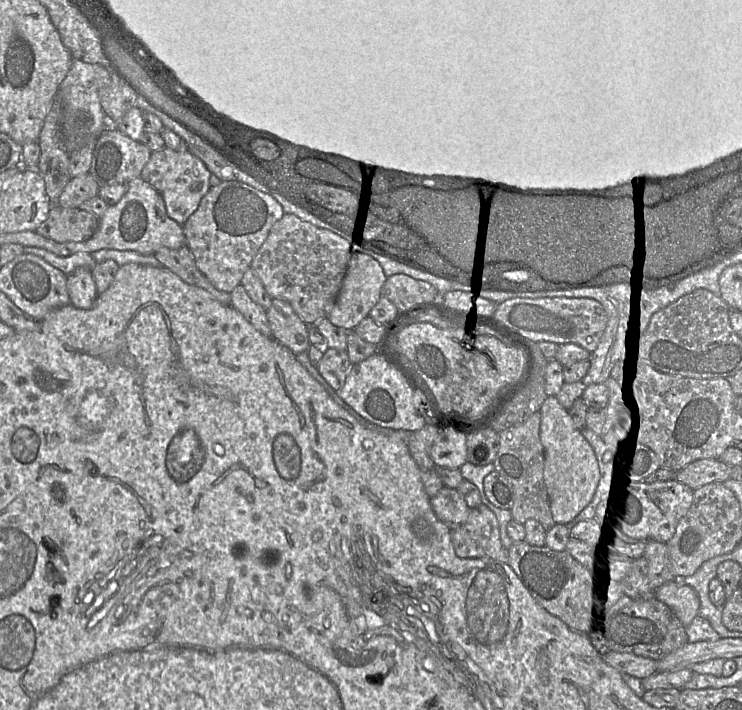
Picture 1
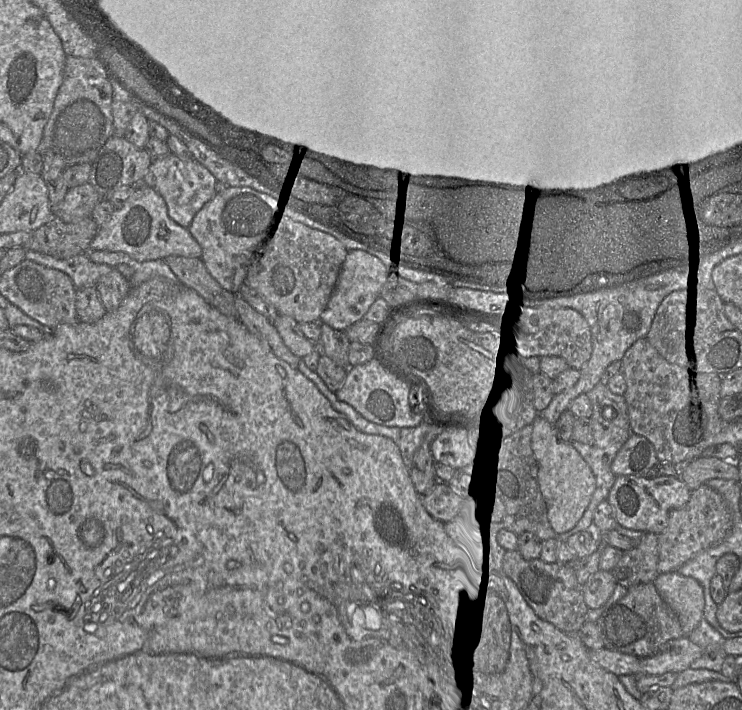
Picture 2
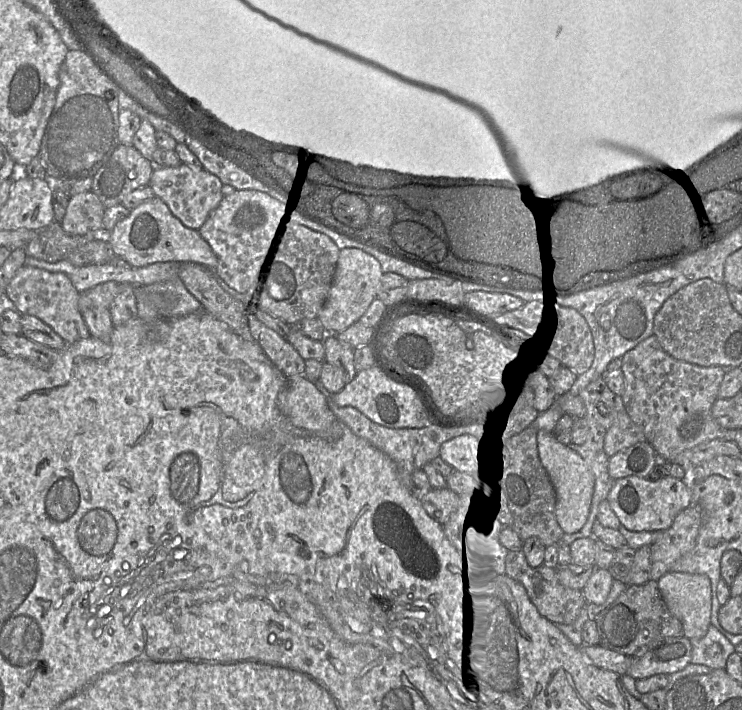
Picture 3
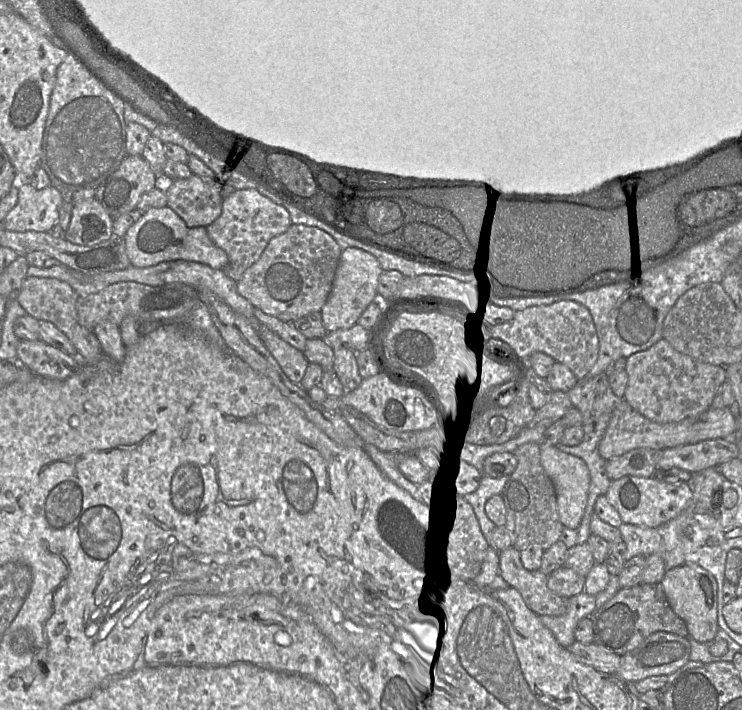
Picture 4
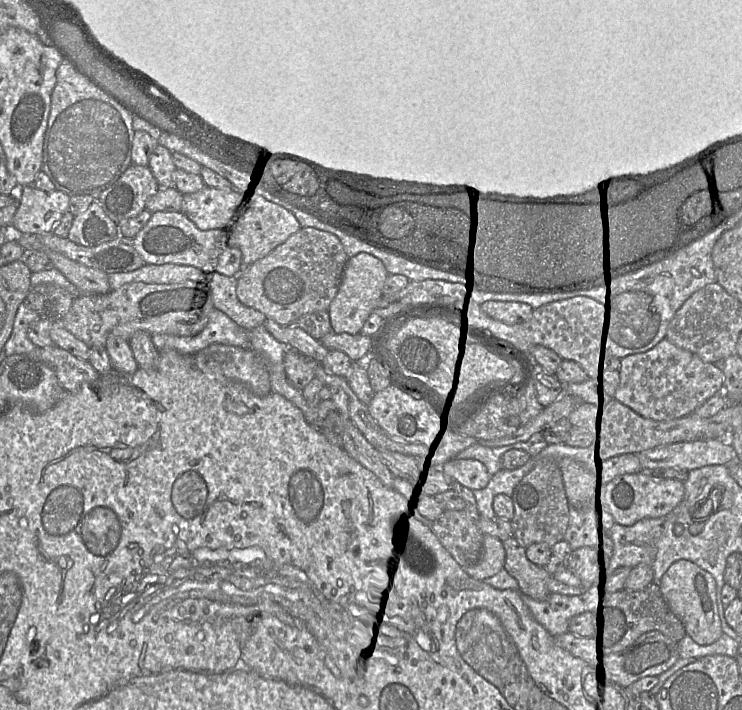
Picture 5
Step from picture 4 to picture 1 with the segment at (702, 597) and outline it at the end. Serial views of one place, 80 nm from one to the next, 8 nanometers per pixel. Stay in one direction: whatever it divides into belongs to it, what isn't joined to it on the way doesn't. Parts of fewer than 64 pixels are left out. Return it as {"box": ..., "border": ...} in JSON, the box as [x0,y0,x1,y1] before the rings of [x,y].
{"box":[655,579,699,627],"border":[[[675,579],[659,586],[655,589],[655,597],[672,609],[684,627],[699,614],[698,594],[682,580]]]}

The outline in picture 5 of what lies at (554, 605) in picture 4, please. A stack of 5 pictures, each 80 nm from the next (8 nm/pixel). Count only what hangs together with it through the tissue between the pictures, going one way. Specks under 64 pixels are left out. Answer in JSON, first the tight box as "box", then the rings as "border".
{"box":[503,537,550,601],"border":[[[515,537],[508,538],[503,543],[506,553],[505,570],[517,580],[521,594],[537,601],[546,599],[550,593],[550,575],[546,569],[528,560],[526,549]]]}

